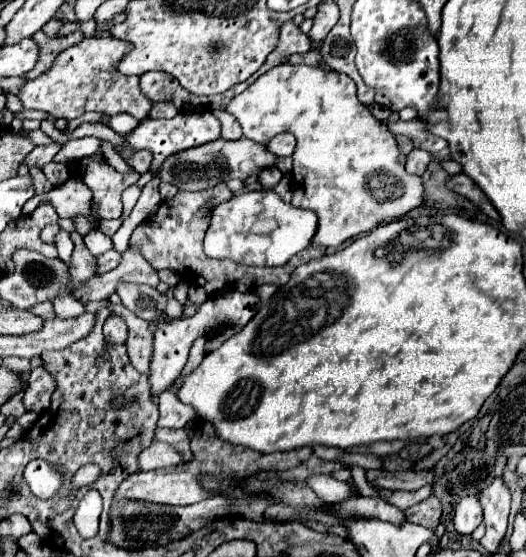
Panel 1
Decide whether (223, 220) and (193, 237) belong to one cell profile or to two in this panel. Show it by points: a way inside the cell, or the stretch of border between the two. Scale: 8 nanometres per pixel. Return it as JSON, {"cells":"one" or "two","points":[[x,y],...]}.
{"cells":"two","points":[[234,196],[230,201],[218,204],[212,210],[212,220],[210,220],[209,230],[204,238],[204,252],[208,257],[232,259],[233,261]]}

